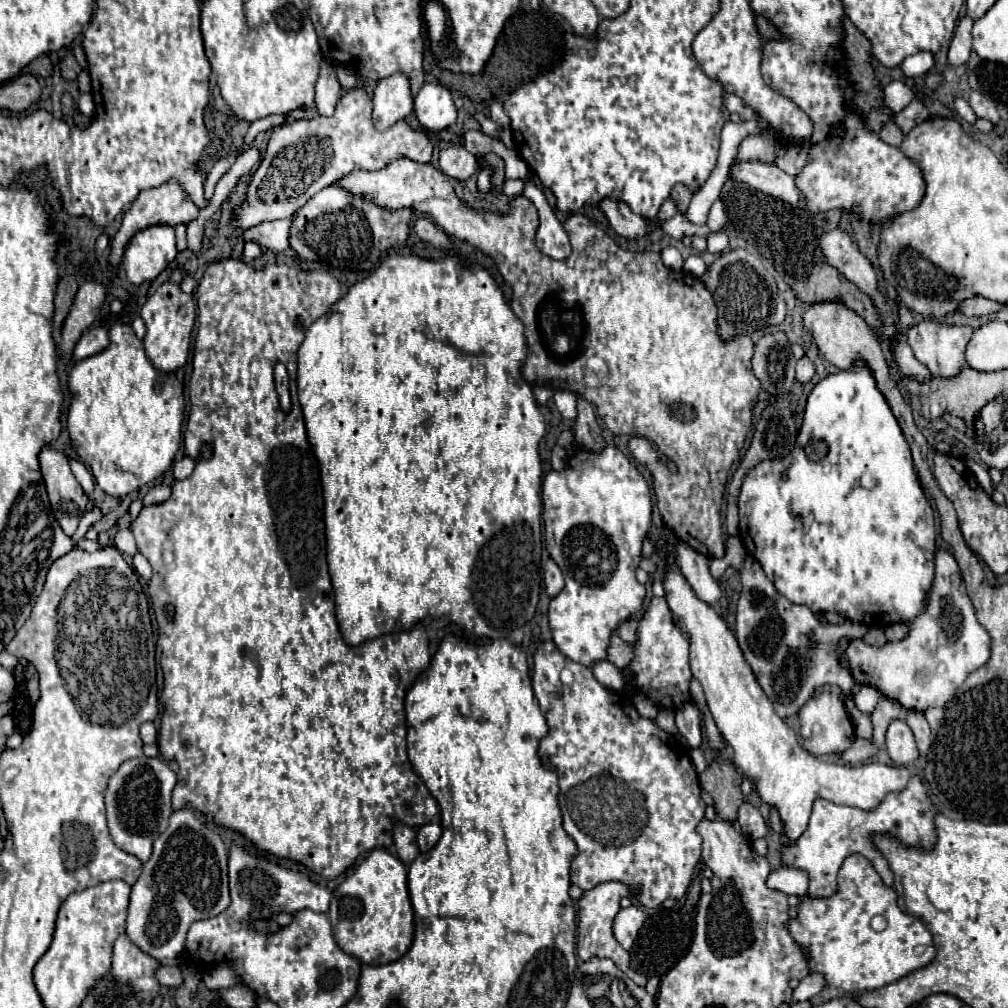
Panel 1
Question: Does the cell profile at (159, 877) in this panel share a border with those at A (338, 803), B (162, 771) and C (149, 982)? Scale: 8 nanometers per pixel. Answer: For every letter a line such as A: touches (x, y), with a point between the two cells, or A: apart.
A: touches (187, 806)
B: touches (157, 837)
C: touches (140, 948)

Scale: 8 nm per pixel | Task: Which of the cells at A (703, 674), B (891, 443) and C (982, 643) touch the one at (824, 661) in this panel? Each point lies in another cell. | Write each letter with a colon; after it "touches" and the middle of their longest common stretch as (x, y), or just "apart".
A: touches (755, 676)
B: touches (778, 590)
C: touches (851, 675)

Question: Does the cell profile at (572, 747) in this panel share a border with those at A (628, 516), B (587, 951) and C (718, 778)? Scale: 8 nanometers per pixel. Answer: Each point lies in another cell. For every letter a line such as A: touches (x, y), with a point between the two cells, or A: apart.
A: touches (567, 656)
B: touches (616, 881)
C: touches (699, 783)

